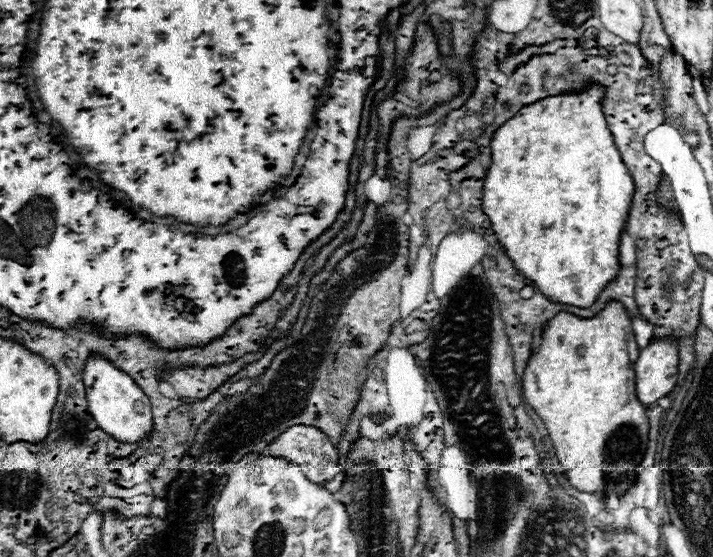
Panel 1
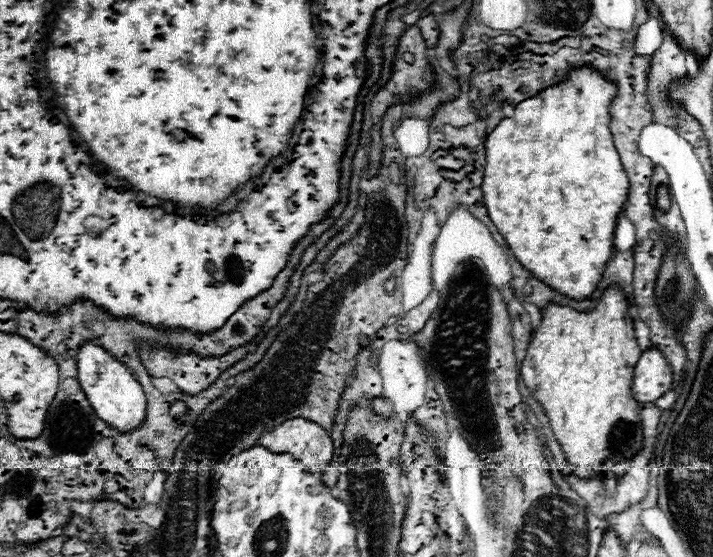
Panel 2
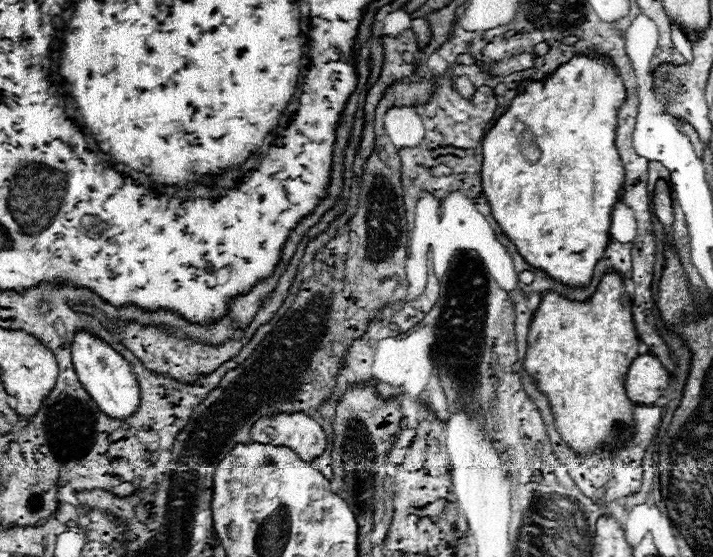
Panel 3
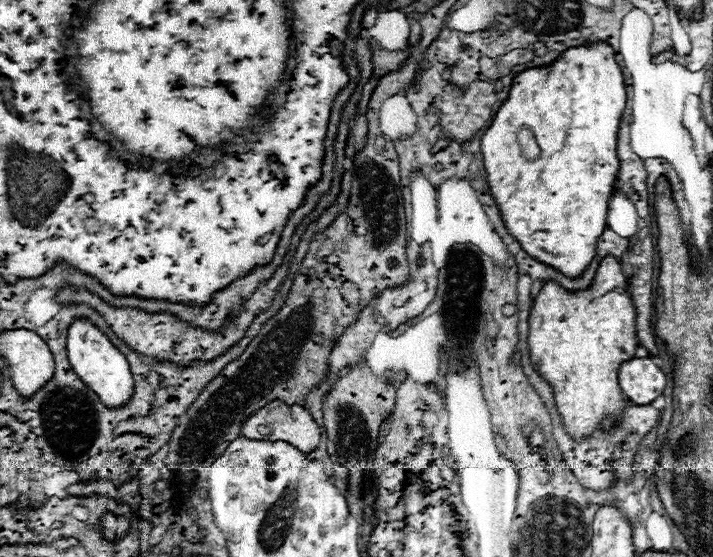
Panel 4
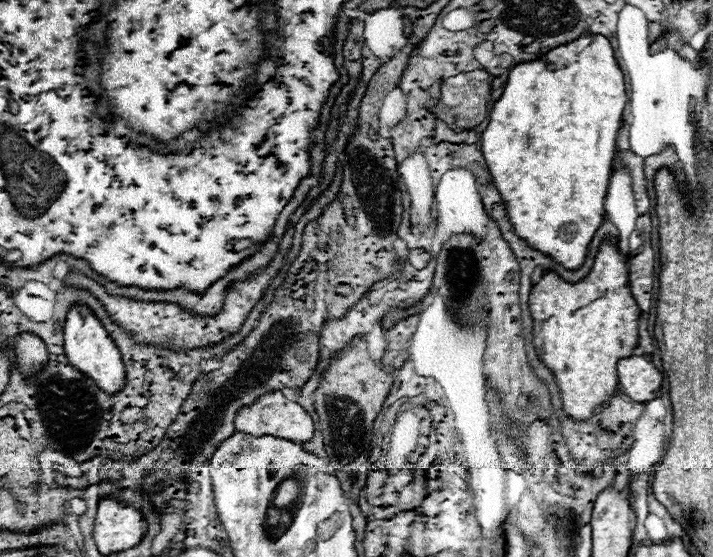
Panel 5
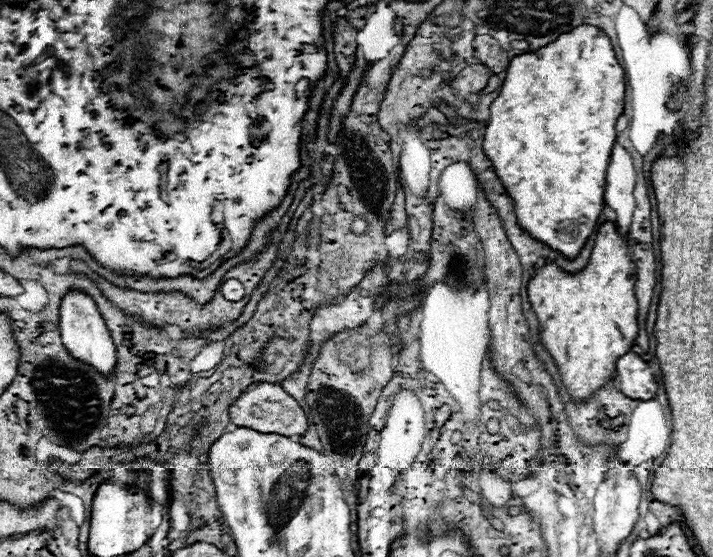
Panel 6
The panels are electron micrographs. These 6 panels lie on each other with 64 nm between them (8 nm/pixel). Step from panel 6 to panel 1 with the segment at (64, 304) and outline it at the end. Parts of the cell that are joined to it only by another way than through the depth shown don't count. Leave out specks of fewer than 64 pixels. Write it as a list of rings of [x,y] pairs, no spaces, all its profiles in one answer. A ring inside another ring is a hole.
[[[92,354],[86,358],[86,366],[82,370],[82,382],[86,388],[88,408],[98,426],[114,436],[120,442],[138,442],[152,430],[152,410],[148,396],[142,388],[122,370],[118,370],[110,360]]]

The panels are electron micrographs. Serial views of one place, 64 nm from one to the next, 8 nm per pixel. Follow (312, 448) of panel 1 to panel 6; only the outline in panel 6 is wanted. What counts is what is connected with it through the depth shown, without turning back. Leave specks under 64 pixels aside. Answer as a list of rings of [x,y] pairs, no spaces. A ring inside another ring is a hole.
[[[252,382],[246,392],[238,396],[238,400],[230,406],[230,418],[236,426],[254,428],[256,432],[266,434],[282,434],[282,436],[302,436],[308,428],[308,418],[300,404],[284,392],[282,386],[270,382]]]

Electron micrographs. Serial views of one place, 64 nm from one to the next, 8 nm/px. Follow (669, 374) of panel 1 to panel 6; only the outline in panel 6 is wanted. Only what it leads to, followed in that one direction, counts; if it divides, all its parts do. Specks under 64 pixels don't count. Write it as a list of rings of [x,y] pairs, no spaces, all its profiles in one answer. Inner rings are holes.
[[[628,352],[616,360],[616,372],[620,376],[620,390],[632,400],[656,398],[656,376],[648,364],[634,352]]]

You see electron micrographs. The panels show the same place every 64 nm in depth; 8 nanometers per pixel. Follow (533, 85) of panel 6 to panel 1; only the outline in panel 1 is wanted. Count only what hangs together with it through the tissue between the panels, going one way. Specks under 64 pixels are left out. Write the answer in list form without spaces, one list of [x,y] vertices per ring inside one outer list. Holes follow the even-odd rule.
[[[590,84],[586,90],[582,92],[566,92],[566,94],[558,94],[558,96],[546,96],[534,104],[526,104],[522,106],[514,118],[510,118],[508,122],[504,122],[492,136],[490,140],[490,152],[492,152],[492,162],[488,166],[486,178],[484,178],[484,198],[482,198],[482,210],[484,214],[490,218],[494,234],[498,236],[498,242],[506,248],[506,254],[510,256],[510,260],[514,262],[514,266],[526,276],[530,278],[548,298],[558,300],[562,304],[572,304],[572,306],[580,306],[586,308],[590,306],[598,294],[604,290],[604,286],[616,276],[618,272],[618,244],[620,244],[620,234],[622,228],[628,220],[628,210],[630,210],[630,202],[632,202],[632,194],[634,194],[634,184],[632,178],[622,162],[622,156],[614,144],[614,136],[608,128],[606,116],[602,112],[602,100],[604,100],[604,86],[600,84]]]

